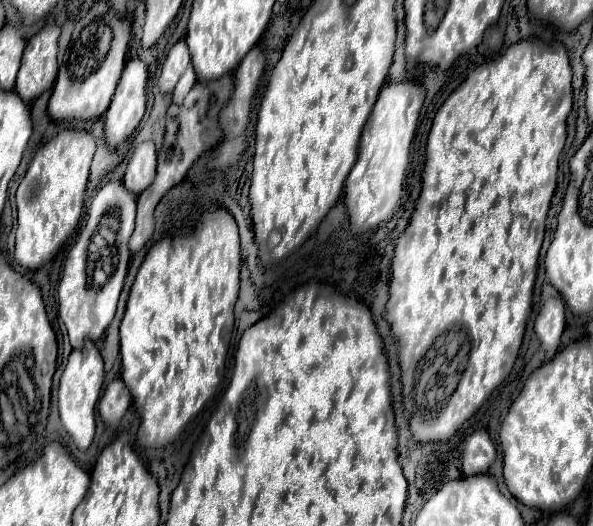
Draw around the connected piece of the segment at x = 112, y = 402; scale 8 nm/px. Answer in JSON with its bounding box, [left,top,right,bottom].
[99,378,131,426]

